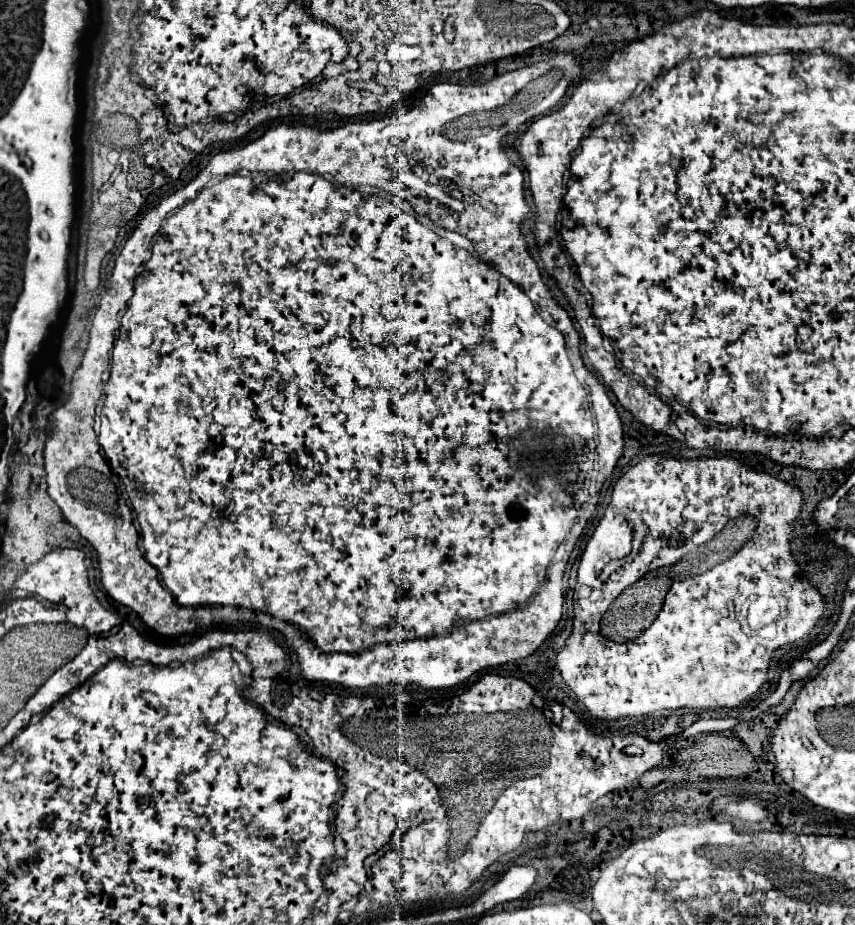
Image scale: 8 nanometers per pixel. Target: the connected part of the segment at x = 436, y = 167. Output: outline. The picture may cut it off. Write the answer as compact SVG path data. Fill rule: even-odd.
M559 53L559 55L555 55L555 57L551 57L551 59L549 59L549 61L539 61L539 63L533 63L533 65L529 65L529 67L525 67L525 69L519 69L519 71L513 71L513 73L503 73L503 75L499 75L499 77L495 77L495 79L493 79L493 81L489 81L489 83L483 83L483 85L475 85L475 87L459 87L459 85L449 85L449 83L438 83L438 84L436 84L436 85L434 85L434 86L433 86L433 87L431 87L431 88L430 88L430 89L429 89L429 91L428 91L428 92L427 92L427 94L426 94L426 95L425 95L425 97L423 97L423 99L421 99L421 103L419 103L419 105L417 105L417 107L413 107L413 109L409 109L409 111L405 111L405 113L393 113L393 115L389 115L389 117L385 117L385 119L373 119L373 120L371 120L371 121L363 121L363 122L356 122L356 121L353 121L353 122L350 122L350 123L349 123L349 125L347 125L347 127L343 127L343 129L335 129L335 131L317 131L317 129L311 129L311 127L287 127L287 125L277 125L277 127L271 127L271 129L269 129L269 131L267 131L267 133L265 133L265 135L263 135L263 137L259 137L259 139L257 139L257 141L253 141L253 143L249 143L249 145L245 145L245 147L241 147L241 149L230 149L230 150L227 150L227 151L221 151L221 152L219 152L219 153L218 153L218 154L216 154L216 155L215 155L215 156L213 156L213 157L212 157L212 158L211 158L211 159L210 159L210 163L217 163L217 165L219 165L219 173L217 173L217 175L219 175L219 177L223 177L223 175L231 175L231 173L237 173L237 171L241 171L241 169L247 169L247 171L251 171L251 173L253 173L253 171L259 171L259 173L263 173L263 171L271 171L271 173L277 173L277 174L281 174L281 173L283 173L283 175L269 175L269 177L265 177L265 179L263 179L263 181L259 181L259 183L255 183L255 181L253 181L253 179L251 179L251 177L241 177L241 175L231 175L231 177L225 177L225 179L221 179L221 181L217 181L217 183L215 183L215 185L211 185L211 187L204 187L204 186L205 186L205 185L206 185L206 184L207 184L207 183L208 183L208 181L209 181L209 180L210 180L210 178L211 178L211 175L210 175L210 173L212 173L212 169L211 169L211 168L210 168L210 166L209 166L209 167L208 167L208 166L207 166L207 167L206 167L206 168L204 168L204 169L203 169L203 170L202 170L202 171L201 171L201 172L200 172L200 173L199 173L199 174L198 174L198 175L197 175L197 176L196 176L196 177L195 177L195 178L194 178L194 179L193 179L193 180L192 180L192 181L191 181L191 182L190 182L190 183L188 183L188 184L187 184L187 185L186 185L186 186L184 186L184 187L183 187L183 188L181 188L181 189L179 189L179 190L177 190L177 191L176 191L176 192L175 192L175 193L173 193L173 194L172 194L172 195L169 195L169 197L167 197L167 199L163 199L163 201L161 201L161 203L159 203L159 205L157 205L157 207L153 207L153 209L151 209L151 211L149 211L149 213L147 213L147 215L145 215L145 217L143 217L143 219L141 219L141 223L139 223L139 227L137 227L137 229L135 229L135 231L133 231L133 235L131 235L131 237L129 237L129 239L127 239L127 243L125 243L125 247L123 247L123 251L121 251L121 253L119 253L119 257L117 257L117 259L115 259L115 267L113 267L113 275L111 275L111 285L109 285L109 289L107 289L107 291L105 291L105 293L103 293L103 297L101 297L101 303L99 303L99 309L97 309L97 313L95 313L95 317L93 317L93 325L91 325L91 331L89 331L89 343L87 343L87 351L85 351L85 355L83 355L83 363L81 363L81 367L79 367L79 369L77 369L77 371L75 371L75 375L73 375L73 381L71 381L71 395L69 395L69 399L67 399L67 401L65 401L65 403L63 403L63 405L61 405L61 407L59 407L59 409L57 409L57 411L55 411L55 413L53 413L53 415L51 415L51 421L49 421L49 439L47 439L47 443L45 443L45 449L43 449L43 457L45 457L45 473L47 473L47 493L49 493L49 497L51 497L51 499L53 499L53 501L55 501L55 503L57 503L57 505L59 505L59 509L61 509L61 513L63 513L63 517L65 517L65 521L67 521L67 523L71 523L71 525L73 525L73 527L75 527L75 529L77 529L77 531L79 531L79 533L81 533L81 537L85 537L85 539L87 539L87 541L89 541L89 543L91 543L91 545L93 545L93 549L95 549L95 551L97 551L97 559L99 559L99 571L101 571L101 585L103 585L103 587L105 587L105 591L107 591L107 593L109 593L109 595L111 595L111 597L113 597L113 599L115 599L115 601L117 601L117 603L121 603L121 605L125 605L125 607L129 607L129 609L133 609L133 611L135 611L135 613L137 613L137 615L139 615L139 617L141 617L141 619L143 619L143 623L147 623L147 625L149 625L149 627L151 627L151 629L155 629L155 631L157 631L157 633L161 633L161 635L183 635L183 633L193 633L193 631L197 631L197 629L205 629L205 627L211 627L211 625L215 625L215 623L229 623L229 621L233 621L233 611L239 611L239 609L229 609L229 607L199 607L199 605L208 605L208 606L227 606L227 605L229 605L229 606L235 606L235 607L245 607L245 609L253 609L253 611L267 611L267 613L269 613L269 615L273 615L273 617L277 617L277 619L273 619L273 617L267 617L267 619L265 619L265 625L267 625L267 627L271 627L271 629L277 629L277 631L281 631L281 633L283 633L283 635L285 635L285 637L287 637L287 639L289 639L289 641L291 641L291 643L293 643L293 649L295 649L295 655L297 655L297 661L299 661L299 667L301 667L301 677L303 677L303 679L309 679L309 681L327 681L327 683L341 683L341 685L345 685L345 687L353 687L353 689L365 689L365 687L369 687L369 685L402 685L402 686L403 686L403 687L406 687L406 686L409 686L409 685L419 685L419 687L425 687L425 689L445 689L445 687L455 687L455 685L457 685L457 683L461 683L461 681L465 681L465 679L469 679L469 677L471 677L471 675L473 675L473 673L477 673L477 671L483 671L483 669L487 669L487 667L497 667L497 665L503 665L503 663L513 663L513 661L519 661L519 659L525 659L525 657L529 657L529 655L531 655L531 653L535 653L535 651L537 651L537 649L539 649L539 647L541 647L541 643L543 643L543 641L545 641L545 639L547 639L547 637L549 637L549 635L551 635L551 633L553 633L553 629L555 629L555 627L557 627L557 625L559 625L559 619L561 619L561 609L563 609L563 591L561 591L561 579L563 579L563 571L565 571L565 565L567 565L567 559L569 559L569 553L571 553L571 543L569 543L569 541L577 541L577 537L579 537L579 533L581 533L581 531L579 531L579 527L581 527L581 525L585 525L585 521L587 521L587 519L589 519L589 515L587 515L587 513L585 513L585 515L579 515L579 509L581 509L581 505L583 505L583 503L585 503L585 501L587 501L587 497L589 497L589 485L591 485L591 471L593 471L593 463L595 463L595 453L597 453L597 461L598 461L598 463L599 463L599 471L598 471L598 473L599 473L599 474L598 474L598 475L599 475L599 478L601 478L601 479L603 479L603 478L608 478L608 477L609 477L609 476L610 476L610 475L611 475L611 474L612 474L612 472L613 472L613 469L615 469L615 465L617 465L617 459L619 459L619 457L621 457L621 453L623 453L623 425L621 425L621 419L619 419L619 415L617 415L617 409L615 409L615 405L613 405L613 403L611 403L611 399L609 399L609 395L607 395L607 391L605 391L605 387L603 387L603 385L601 385L601 383L599 383L599 381L597 381L597 379L595 379L595 375L593 375L593 372L592 372L592 371L590 371L590 370L589 370L589 369L588 369L588 368L587 368L587 367L585 367L585 363L583 363L583 359L581 359L581 351L579 351L579 349L581 349L581 343L579 343L579 341L581 341L581 339L579 339L579 333L577 333L577 331L575 331L575 327L573 327L573 321L571 321L571 317L569 317L569 315L567 315L567 311L565 311L565 309L563 309L563 307L559 307L559 305L557 305L557 301L555 301L555 299L553 299L553 297L551 297L551 293L549 293L549 289L547 289L547 287L545 287L545 283L543 283L543 279L541 279L541 273L539 273L539 269L537 269L537 265L535 265L535 261L533 261L533 257L531 257L531 255L529 255L529 251L527 251L527 245L525 245L525 239L523 239L523 235L521 235L521 221L523 221L523 219L525 219L525 217L527 217L527 213L529 213L529 207L527 207L527 203L525 203L525 195L523 195L523 173L521 173L521 171L519 171L519 169L517 169L517 167L515 167L515 165L511 165L511 163L509 163L509 159L507 159L507 155L505 155L505 149L503 149L503 147L501 147L501 139L503 139L503 137L505 137L505 135L507 135L507 133L511 133L511 131L517 131L517 129L519 129L519 127L521 127L521 125L523 125L523 123L525 123L525 121L529 121L529 119L533 119L533 117L539 117L539 115L543 115L543 113L545 113L545 111L549 111L549 109L551 109L551 107L555 107L555 105L557 105L557 103L559 103L559 101L561 101L561 99L563 99L563 95L565 95L565 91L567 91L567 87L569 87L569 79L573 79L573 77L577 77L577 75L579 75L579 73L581 73L581 61L579 61L579 59L575 59L575 57L573 57L573 55L567 55L567 53ZM311 173L317 173L317 175L329 175L329 177L333 177L333 179L335 179L335 181L337 181L337 183L339 183L339 185L337 185L337 183L333 183L333 181L325 181L325 179L323 179L323 177L317 177L317 175L311 175ZM409 209L413 209L413 211L414 211L414 213L415 213L415 214L418 214L418 213L419 213L419 215L427 215L427 217L429 217L429 219L433 219L433 221L437 221L437 223L439 223L439 225L441 225L441 227L445 227L445 229L451 229L451 231L457 231L457 233L461 233L461 235L465 235L465 237L467 237L467 239L469 239L469 241L471 241L471 247L473 247L473 251L475 251L475 253L477 253L477 257L479 257L479 259L477 259L477 257L475 257L475 255L473 255L473 253L469 253L469 251L465 251L465 249L459 249L459 247L455 247L455 245L453 245L453 243L449 243L449 241L447 241L447 239L445 239L445 237L441 237L441 235L437 235L437 233L435 233L435 231L433 231L433 229L429 229L429 227L425 227L425 225L421 225L421 223L419 223L419 221L417 221L417 219L415 219L415 217L414 217L414 214L413 214L413 215L407 215L407 213L408 213L408 212L409 212ZM125 307L127 307L127 311L125 311L125 313L123 313L123 319L121 319L121 325L119 325L119 321L117 321L117 313L119 313L119 311L121 311L121 309L125 309ZM107 367L109 367L109 371L111 371L111 375L109 375L109 381L107 381L107 383L105 383L105 399L103 399L103 407L101 407L101 413L99 413L99 419L101 419L101 427L99 427L99 445L101 445L101 449L103 449L103 455L105 455L105 457L103 457L103 455L101 455L101 449L99 449L99 445L97 445L97 435L95 435L95 431L93 431L93 419L95 419L95 407L97 407L97 401L99 401L99 399L101 399L101 395L103 395L103 381L101 381L101 375L103 375L103 371L105 371L105 369L107 369ZM115 477L119 477L119 479L121 479L121 481L123 481L123 489L125 489L125 493L127 493L127 499L129 499L129 505L131 505L131 509L133 509L133 513L135 513L135 519L137 519L137 523L139 523L139 533L137 533L137 529L135 529L135 527L133 527L133 517L131 517L131 509L129 509L129 507L127 507L127 505L123 505L123 503L121 503L121 499L119 499L119 487L117 487L117 479L115 479ZM577 515L579 515L579 519L581 519L581 521L577 521L577 525L575 525L575 531L573 531L573 537L571 537L571 539L567 539L567 541L565 541L565 547L563 547L563 549L561 549L561 551L559 551L559 553L557 553L557 555L555 555L555 551L557 551L557 547L559 547L559 545L561 545L561 541L563 541L563 539L565 539L565 535L567 535L567 533L569 533L569 531L571 531L571 527L573 527L573 523L575 523L575 519L577 519ZM533 593L535 593L535 597L533 597L533 599L531 599L531 601L529 601L529 603L527 603L527 605L525 605L525 607L523 607L523 609L517 609L517 607L519 607L519 605L521 605L521 603L525 603L525 601L527 601L527 599L529 599L529 597L531 597L531 595L533 595ZM295 625L297 625L297 627L299 627L299 629L303 629L303 631L305 631L305 633L307 633L307 637L309 637L309 639L311 639L311 641L313 641L313 643L315 643L315 645L317 645L317 647L319 647L319 649L321 649L321 651L323 651L323 653L321 653L321 651L319 651L319 649L317 649L317 647L315 647L315 645L313 645L313 643L311 643L311 641L307 641L307 639L305 639L305 637L303 637L303 635L301 635L301 631L299 631L299 629L297 629L297 627L295 627ZM441 633L447 633L447 635L443 635L443 637L431 637L431 639L419 639L419 637L427 637L427 635L441 635Z

